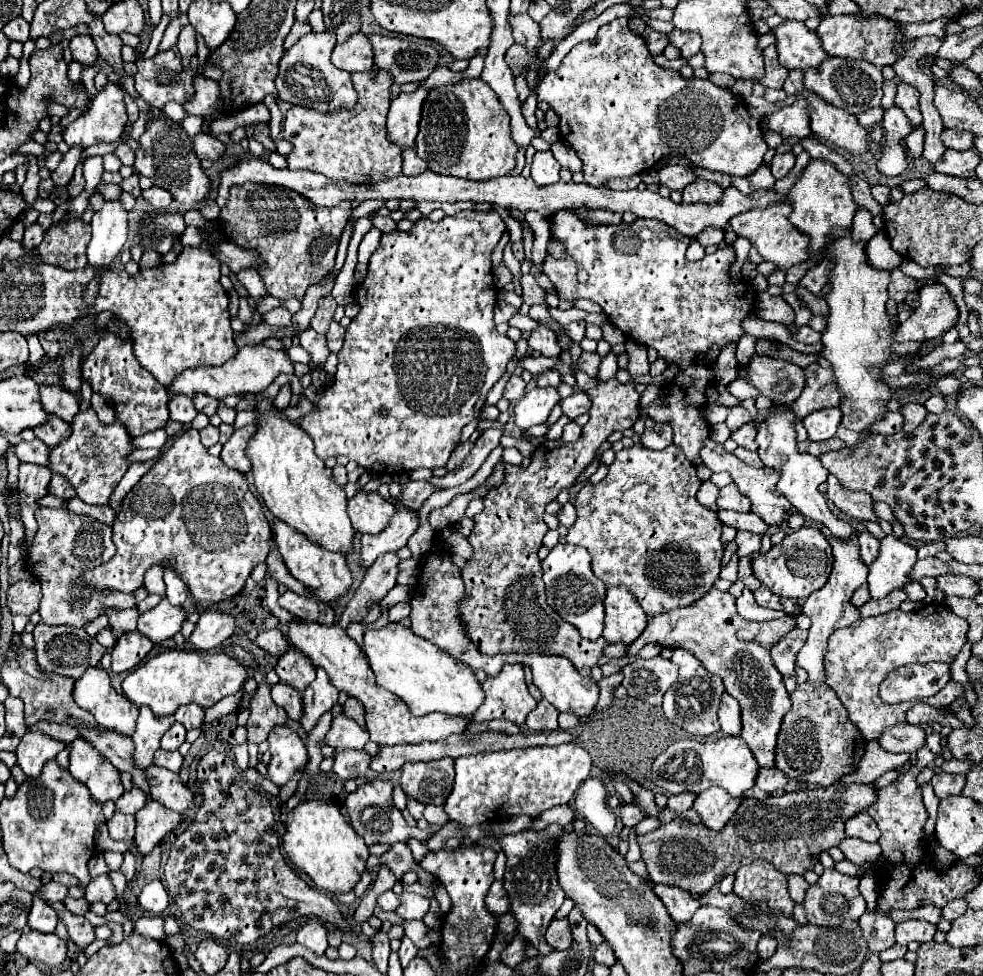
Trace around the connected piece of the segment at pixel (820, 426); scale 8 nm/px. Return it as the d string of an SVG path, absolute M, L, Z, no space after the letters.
M829 407L829 409L819 409L819 411L809 413L803 419L803 425L805 425L811 441L827 441L827 439L835 437L839 421L841 421L839 407Z

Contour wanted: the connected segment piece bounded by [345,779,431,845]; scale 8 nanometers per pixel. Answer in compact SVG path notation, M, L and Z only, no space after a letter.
M373 779L365 785L361 785L357 791L349 793L345 799L345 809L351 821L351 827L357 831L357 835L361 835L365 839L367 845L375 845L375 843L385 843L391 845L395 841L409 841L413 839L429 839L431 833L429 831L421 831L417 827L409 827L401 815L401 811L393 805L391 799L393 793L393 783L391 781L383 781L383 779Z

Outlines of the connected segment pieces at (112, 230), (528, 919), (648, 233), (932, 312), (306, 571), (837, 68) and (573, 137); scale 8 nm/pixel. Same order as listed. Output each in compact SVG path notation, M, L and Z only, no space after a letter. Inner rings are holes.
M119 201L105 203L91 219L93 237L87 247L89 265L95 269L107 269L121 253L127 241L127 211Z
M551 823L541 831L525 829L513 835L501 837L501 849L507 855L507 869L505 869L505 889L509 891L511 899L511 913L517 919L517 933L539 951L539 955L553 953L553 947L545 941L545 931L555 911L561 907L565 899L565 891L557 881L557 841L569 827Z
M557 211L549 217L551 223L551 239L565 245L565 257L555 259L547 253L543 263L543 273L553 281L559 291L559 299L573 301L577 297L591 299L601 305L607 313L609 321L619 327L629 339L657 349L659 357L667 359L669 363L679 363L681 371L675 375L669 397L665 405L661 401L653 401L647 409L649 417L659 423L669 423L673 427L673 443L683 449L687 459L695 465L701 465L699 449L703 441L709 437L709 425L701 417L701 409L705 403L705 389L713 383L713 369L709 365L695 365L695 359L709 351L713 343L725 347L729 341L739 341L745 331L741 329L741 319L753 313L755 303L755 289L749 283L735 283L729 277L729 267L735 261L733 247L717 249L711 255L705 255L701 261L687 261L685 253L691 243L687 235L681 235L673 227L657 221L657 219L637 219L633 225L619 223L619 225L591 225L585 223L575 211ZM579 269L585 269L587 281L579 281Z
M943 283L925 285L919 291L919 307L895 331L897 341L929 341L955 327L959 309Z
M281 519L273 521L273 531L275 531L275 543L279 547L279 553L287 565L287 569L291 571L291 575L295 579L299 579L301 583L305 583L307 587L311 587L313 591L317 591L321 601L331 601L331 599L337 599L343 593L347 593L347 589L351 587L351 571L347 567L345 553L329 551L329 549L321 547L319 543L313 543L311 539L307 539L307 535L299 533L297 529L291 529Z
M827 57L823 67L817 71L807 71L805 73L805 89L819 95L823 101L835 105L837 109L845 109L853 115L867 111L875 105L881 103L883 91L881 91L881 69L871 65L869 61L847 61L847 59L837 59L837 57Z
M627 17L603 25L597 31L595 41L577 43L561 61L559 69L549 71L541 79L537 97L539 101L549 103L549 107L559 115L561 137L577 151L583 161L585 183L593 187L603 185L609 177L641 173L665 157L687 157L695 165L745 177L763 163L767 151L759 119L749 115L743 99L733 97L729 89L717 87L707 79L683 79L677 71L659 67L653 61L645 39L629 29Z

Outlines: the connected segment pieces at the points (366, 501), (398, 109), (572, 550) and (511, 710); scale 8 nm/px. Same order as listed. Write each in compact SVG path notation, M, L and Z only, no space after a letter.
M357 491L353 499L349 499L349 517L357 533L377 535L381 533L395 515L395 507L385 501L379 493Z
M415 89L411 93L401 93L391 101L387 115L387 135L389 141L401 149L409 149L415 145L421 119L421 103L425 95L425 89Z
M559 543L551 549L551 553L543 559L543 581L545 581L545 591L547 591L547 603L557 611L565 621L575 625L579 633L595 641L603 635L605 629L605 591L607 585L595 577L591 569L591 555L585 547L579 545L569 545L569 543Z
M505 665L499 675L487 677L483 683L485 701L473 713L473 721L505 719L519 727L525 725L525 717L533 711L537 701L529 695L523 677L523 667Z

